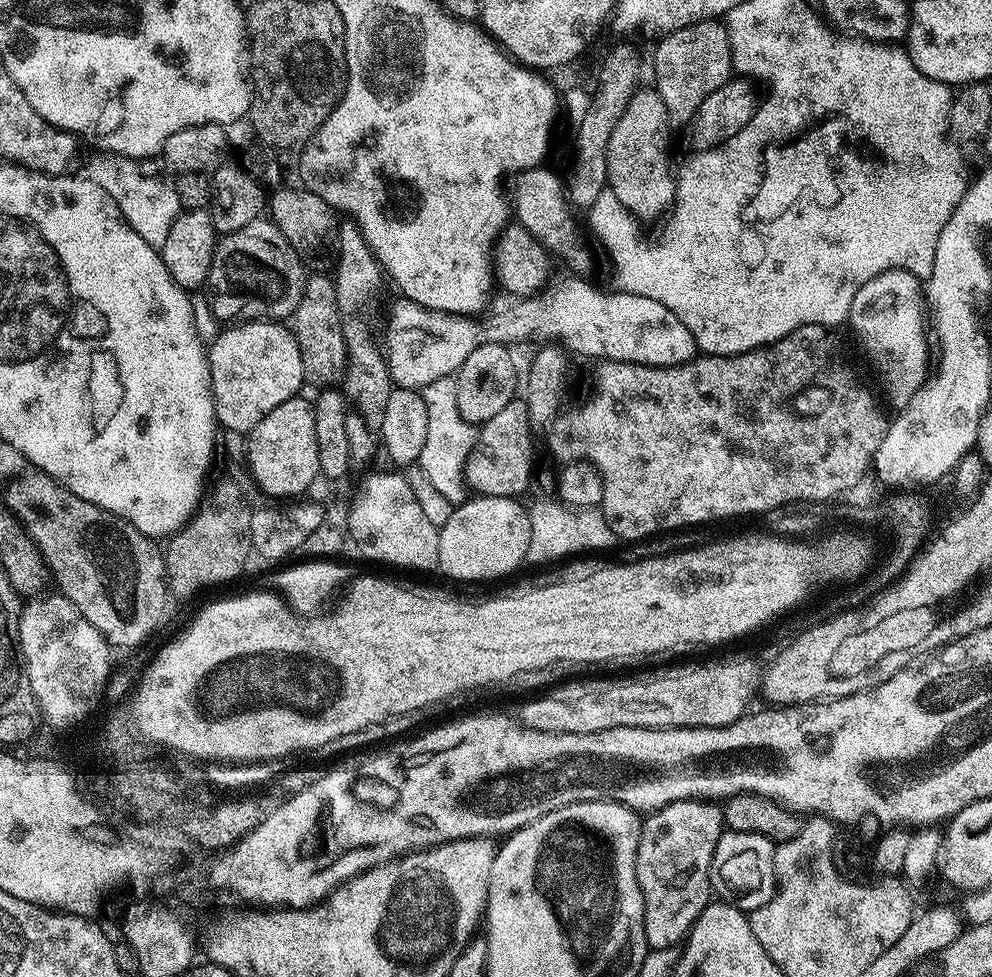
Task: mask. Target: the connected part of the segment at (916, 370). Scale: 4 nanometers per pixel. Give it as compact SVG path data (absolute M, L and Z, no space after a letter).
M901 268L883 272L854 294L847 323L852 324L857 338L864 340L866 347L872 348L872 356L880 360L881 370L888 372L888 388L896 397L897 405L907 404L930 375L929 365L924 365L928 360L930 340L924 337L926 300L922 295L921 281Z

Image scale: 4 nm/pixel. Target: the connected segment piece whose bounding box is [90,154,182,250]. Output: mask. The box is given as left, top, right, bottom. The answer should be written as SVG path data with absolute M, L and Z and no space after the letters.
M96 154L93 158L90 178L114 198L120 211L120 217L126 221L142 239L150 242L150 246L157 250L166 242L166 234L170 226L174 226L174 218L182 210L178 190L171 179L160 176L156 169L157 161L152 158L143 160L129 160L127 157L111 154Z

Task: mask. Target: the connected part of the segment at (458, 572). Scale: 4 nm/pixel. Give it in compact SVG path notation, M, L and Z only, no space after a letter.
M482 496L455 505L450 520L440 529L440 567L452 580L496 580L508 576L527 561L528 535L531 530L525 505L511 496Z

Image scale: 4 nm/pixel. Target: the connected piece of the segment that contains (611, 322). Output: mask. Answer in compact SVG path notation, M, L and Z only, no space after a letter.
M569 277L556 283L552 290L545 289L541 296L497 293L499 295L492 300L494 314L483 317L477 324L476 340L509 346L517 346L528 338L540 340L536 342L559 340L575 355L659 368L686 364L696 358L698 347L693 334L662 302L619 290L608 294L594 288L585 277Z

